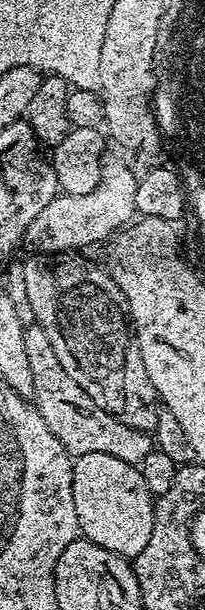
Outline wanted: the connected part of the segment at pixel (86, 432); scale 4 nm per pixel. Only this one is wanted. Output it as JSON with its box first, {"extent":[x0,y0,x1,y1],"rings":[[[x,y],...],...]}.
{"extent":[24,324,156,468],"rings":[[[30,324],[24,329],[24,352],[28,352],[28,364],[32,367],[34,381],[34,397],[36,408],[42,414],[44,424],[64,444],[64,448],[72,456],[84,454],[107,454],[116,456],[135,468],[141,467],[144,460],[156,448],[151,435],[140,432],[136,428],[128,428],[116,416],[107,412],[100,403],[92,400],[88,392],[60,364],[60,356],[56,356],[56,348],[52,348],[52,340],[48,340],[48,332],[44,332],[41,324]]]}

